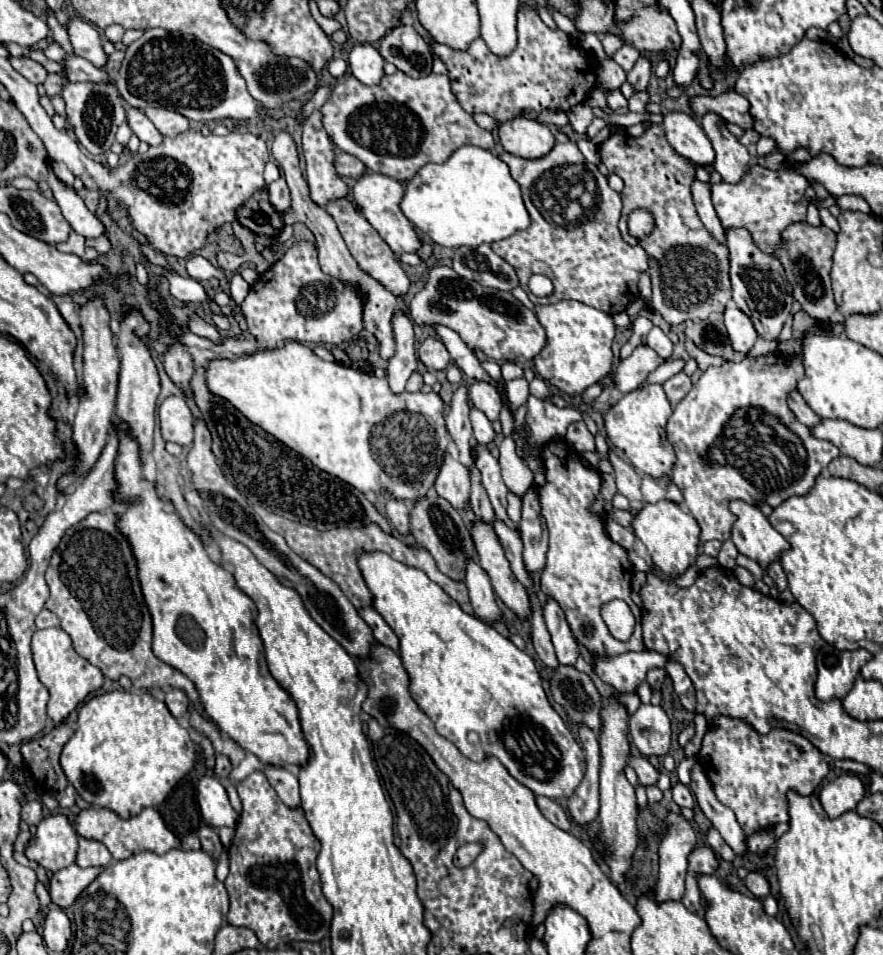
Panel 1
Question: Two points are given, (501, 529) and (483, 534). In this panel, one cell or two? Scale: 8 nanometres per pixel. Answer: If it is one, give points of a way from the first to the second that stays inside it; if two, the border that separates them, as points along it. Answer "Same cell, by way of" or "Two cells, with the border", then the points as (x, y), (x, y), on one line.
Two cells, with the border (492, 524), (492, 528), (494, 528), (496, 536), (499, 538), (499, 543), (503, 547), (505, 557), (507, 557), (515, 577), (530, 591)

